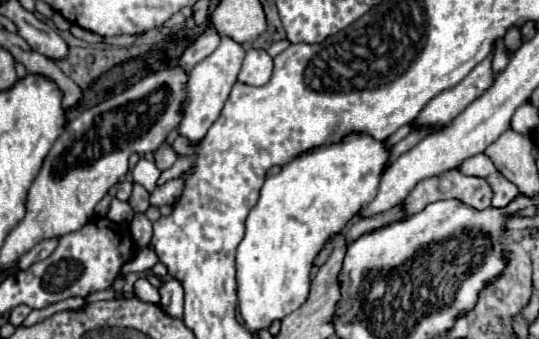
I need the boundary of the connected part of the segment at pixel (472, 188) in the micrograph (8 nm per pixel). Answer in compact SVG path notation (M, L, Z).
M448 170L440 176L418 182L416 188L402 202L402 210L404 216L412 216L416 212L422 212L428 204L448 198L456 198L472 206L474 210L486 210L490 208L492 196L494 192L486 178L466 176L460 170Z

